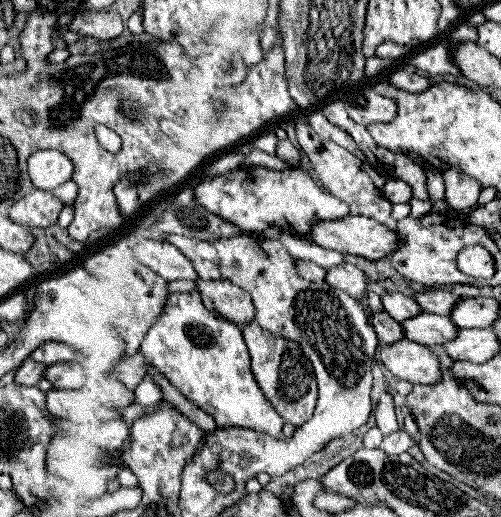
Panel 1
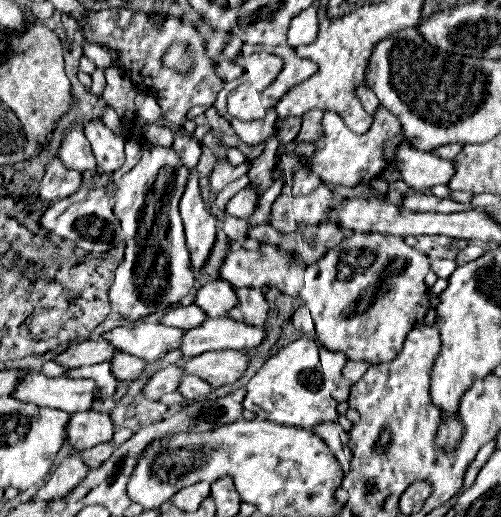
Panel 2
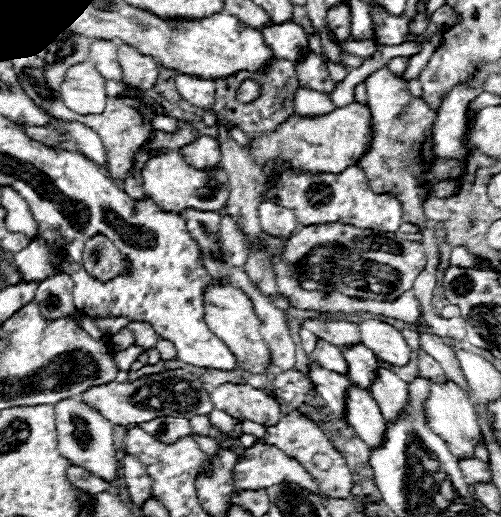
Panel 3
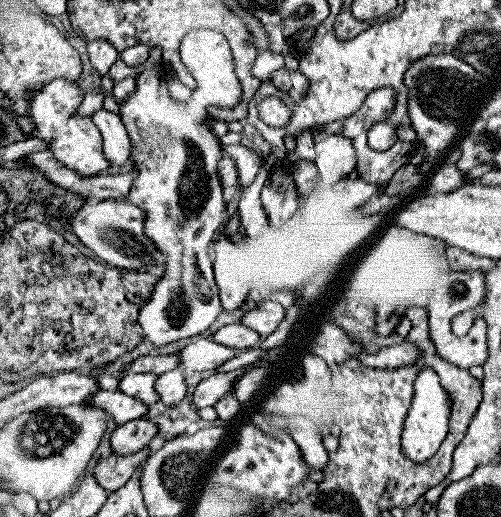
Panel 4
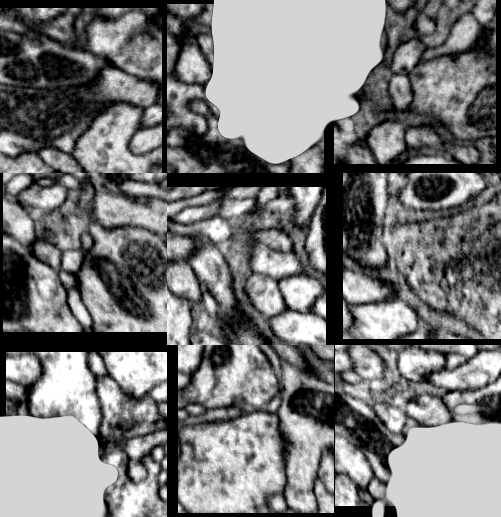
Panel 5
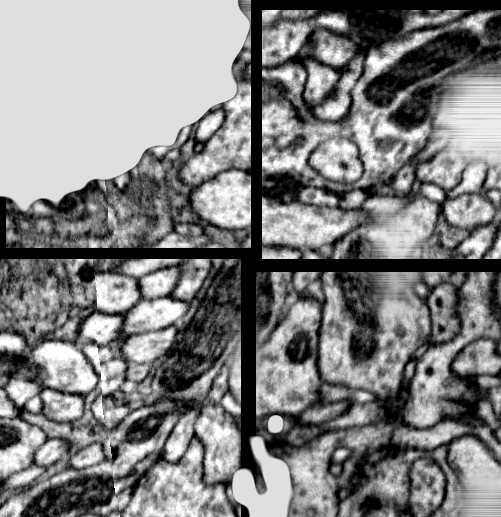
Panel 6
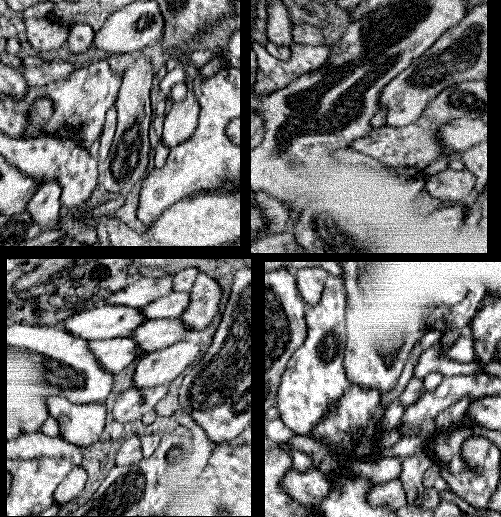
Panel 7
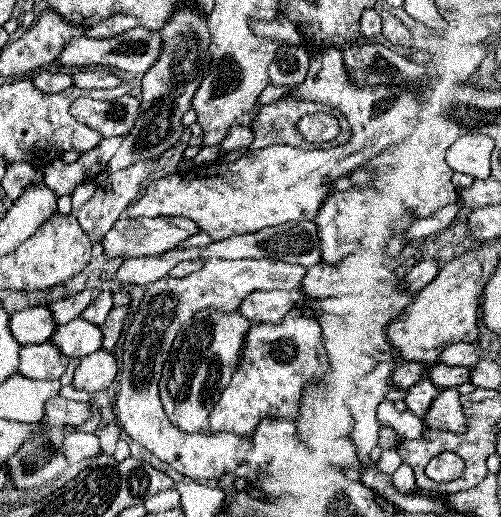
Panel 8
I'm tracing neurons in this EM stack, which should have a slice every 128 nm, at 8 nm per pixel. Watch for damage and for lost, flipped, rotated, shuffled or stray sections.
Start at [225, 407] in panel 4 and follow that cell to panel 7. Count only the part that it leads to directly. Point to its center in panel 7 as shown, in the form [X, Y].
[152, 396]

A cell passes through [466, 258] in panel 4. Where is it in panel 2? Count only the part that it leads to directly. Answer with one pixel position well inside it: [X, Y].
[473, 253]

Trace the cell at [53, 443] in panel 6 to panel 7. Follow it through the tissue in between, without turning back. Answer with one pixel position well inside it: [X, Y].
[69, 490]

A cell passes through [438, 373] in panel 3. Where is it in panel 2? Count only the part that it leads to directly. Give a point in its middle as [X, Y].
[165, 382]

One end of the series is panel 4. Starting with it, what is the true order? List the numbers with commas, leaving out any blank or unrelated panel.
4, 2, 5, 6, 7, 3, 8, 1

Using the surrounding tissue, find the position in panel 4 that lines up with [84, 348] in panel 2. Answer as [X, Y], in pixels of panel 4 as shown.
[115, 362]

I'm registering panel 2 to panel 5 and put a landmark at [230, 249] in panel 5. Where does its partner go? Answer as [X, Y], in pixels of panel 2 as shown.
[258, 256]

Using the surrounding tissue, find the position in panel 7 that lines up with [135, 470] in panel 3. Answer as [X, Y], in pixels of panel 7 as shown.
[74, 81]

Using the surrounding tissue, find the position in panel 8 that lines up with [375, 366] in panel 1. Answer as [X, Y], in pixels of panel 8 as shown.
[112, 376]

